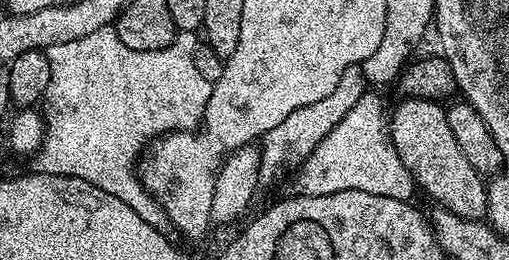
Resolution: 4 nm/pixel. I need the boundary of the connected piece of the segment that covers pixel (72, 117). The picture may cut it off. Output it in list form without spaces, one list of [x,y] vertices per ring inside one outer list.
[[[112,27],[94,31],[94,35],[82,35],[82,39],[74,39],[70,43],[58,43],[46,52],[50,81],[42,98],[45,104],[42,108],[44,140],[34,154],[35,168],[42,173],[80,178],[96,187],[106,187],[107,193],[110,179],[114,181],[112,185],[118,183],[124,187],[133,203],[139,202],[142,197],[141,184],[128,170],[132,160],[134,165],[142,151],[166,133],[195,130],[203,122],[204,108],[212,93],[212,81],[200,74],[190,54],[134,51],[118,39]]]

